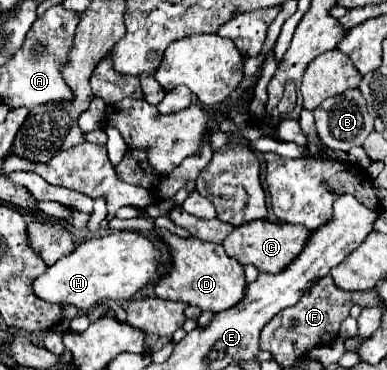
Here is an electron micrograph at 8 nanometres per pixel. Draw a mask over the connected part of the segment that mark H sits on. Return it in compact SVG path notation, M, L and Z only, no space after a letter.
M119 230L79 244L69 256L47 268L47 272L33 282L33 290L47 302L59 302L63 306L73 304L81 312L87 312L101 298L113 298L117 302L131 300L141 288L161 276L159 268L161 250L155 240L139 232Z

